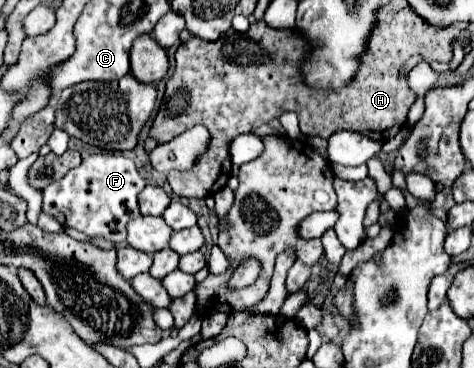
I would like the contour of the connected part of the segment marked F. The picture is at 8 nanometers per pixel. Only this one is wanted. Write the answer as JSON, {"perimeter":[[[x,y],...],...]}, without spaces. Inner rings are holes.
{"perimeter":[[[90,154],[82,164],[70,170],[62,180],[52,182],[42,190],[42,208],[52,214],[62,226],[76,228],[86,236],[104,236],[110,242],[126,242],[126,224],[140,216],[138,194],[146,186],[136,164],[122,154]]]}

